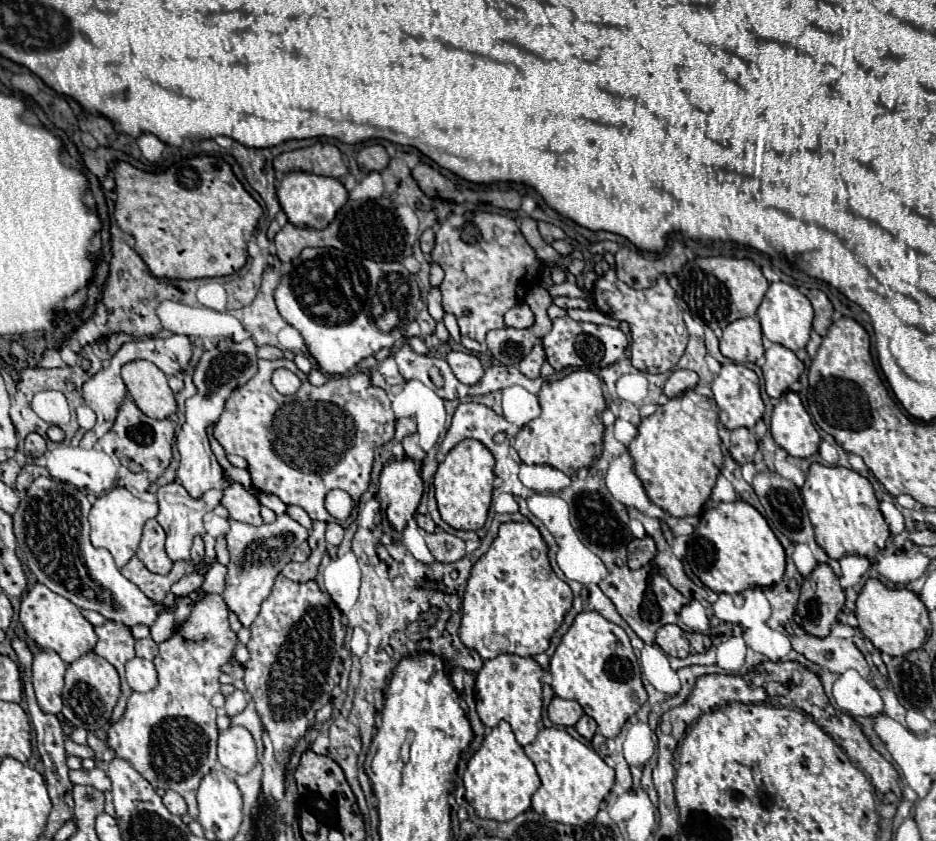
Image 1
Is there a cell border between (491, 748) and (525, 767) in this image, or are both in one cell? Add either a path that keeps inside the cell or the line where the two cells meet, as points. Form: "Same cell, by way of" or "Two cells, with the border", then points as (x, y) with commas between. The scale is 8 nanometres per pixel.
Same cell, by way of (516, 759)

